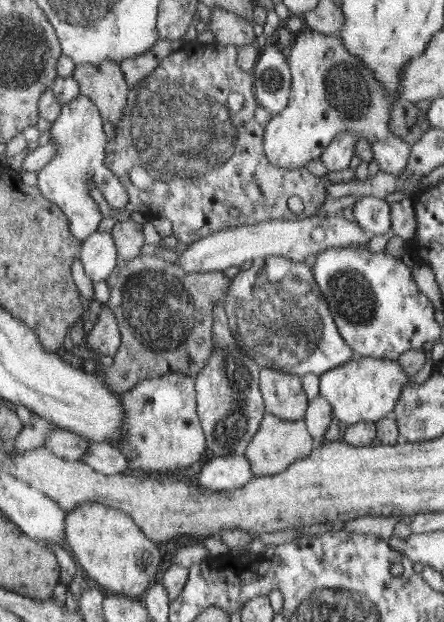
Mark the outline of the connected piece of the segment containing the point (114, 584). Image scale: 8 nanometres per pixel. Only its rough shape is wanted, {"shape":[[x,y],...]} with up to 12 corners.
{"shape":[[125,511],[66,513],[65,542],[90,583],[128,598],[161,562]]}

